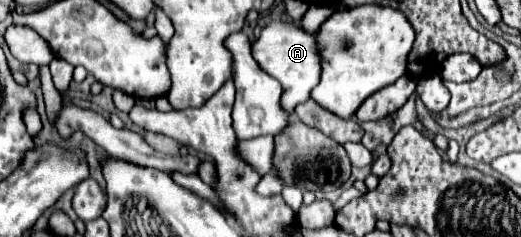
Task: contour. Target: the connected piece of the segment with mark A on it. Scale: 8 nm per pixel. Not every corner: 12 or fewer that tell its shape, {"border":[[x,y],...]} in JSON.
{"border":[[272,21],[258,65],[284,87],[292,113],[320,81],[318,35]]}

